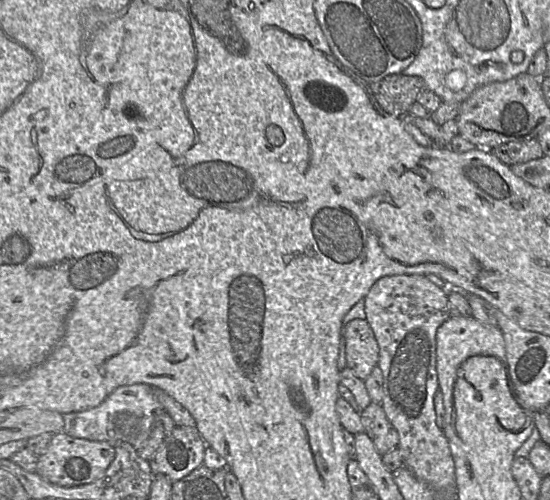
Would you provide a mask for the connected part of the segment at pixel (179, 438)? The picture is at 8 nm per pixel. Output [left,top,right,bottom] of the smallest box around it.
[149,426,207,483]

